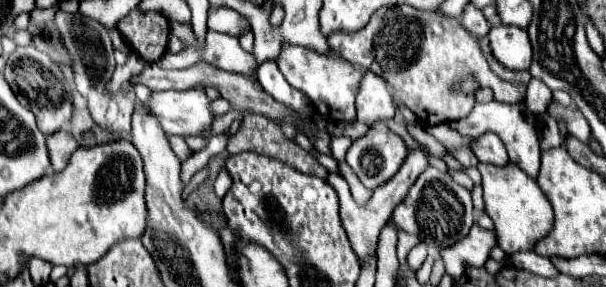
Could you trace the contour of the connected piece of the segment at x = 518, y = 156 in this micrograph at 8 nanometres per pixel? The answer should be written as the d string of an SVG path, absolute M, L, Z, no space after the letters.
M497 101L477 103L467 117L463 117L461 121L449 123L449 127L453 131L457 131L459 135L465 135L465 137L479 137L485 131L497 133L501 137L501 141L505 143L505 147L507 147L511 163L519 165L521 171L525 171L529 177L537 179L537 169L541 167L539 135L533 127L533 115L529 115L523 105L509 105L509 103L497 103Z

